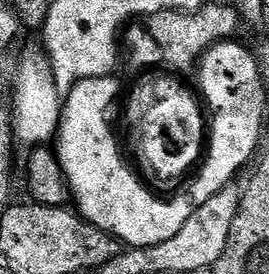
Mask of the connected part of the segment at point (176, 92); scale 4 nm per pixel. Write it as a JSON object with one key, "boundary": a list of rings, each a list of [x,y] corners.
{"boundary":[[[145,71],[139,77],[125,105],[129,145],[133,148],[132,160],[140,176],[150,186],[173,185],[184,173],[192,174],[202,160],[203,146],[207,141],[207,117],[201,114],[198,94],[193,94],[180,81],[180,76],[162,71]]]}

